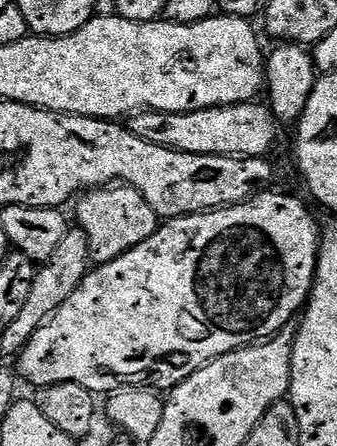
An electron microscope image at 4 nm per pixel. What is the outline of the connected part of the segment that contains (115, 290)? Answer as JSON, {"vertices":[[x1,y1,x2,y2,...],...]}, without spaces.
{"vertices":[[264,192,247,202,239,202,236,206,220,206,217,210,206,210,203,214,190,214,184,218,169,218,160,225,159,230,149,236,137,248,125,252,120,258,111,262,96,265,85,276,85,280,61,304,61,308,53,317,44,322,37,332,33,332,33,340,25,344,17,359,17,374,31,385,31,388,56,386,57,384,81,384,81,388,90,390,96,396,106,396,112,390,120,390,126,386,151,386,160,392,169,392,179,382,193,372,209,364,214,358,225,356,229,352,239,350,256,342,275,337,284,326,292,325,291,317,298,315,306,307,311,297,311,285,315,283,315,261,319,258,321,229,315,214,299,198,291,194,275,194]]}

